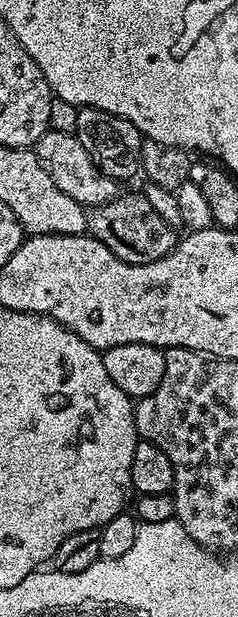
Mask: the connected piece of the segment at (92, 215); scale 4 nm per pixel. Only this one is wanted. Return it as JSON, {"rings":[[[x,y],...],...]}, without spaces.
{"rings":[[[141,194],[120,195],[106,204],[93,206],[87,212],[87,230],[98,242],[104,243],[106,247],[121,261],[129,265],[147,265],[164,258],[174,249],[178,242],[178,233],[171,228],[163,219],[155,213],[150,203]]]}

